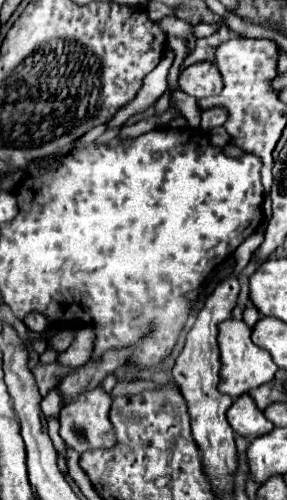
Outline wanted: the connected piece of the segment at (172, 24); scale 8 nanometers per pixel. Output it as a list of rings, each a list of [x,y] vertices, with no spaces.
[[[166,16],[166,18],[162,18],[158,24],[160,24],[160,28],[167,36],[186,38],[189,54],[195,49],[197,38],[194,38],[194,36],[190,34],[190,24],[188,24],[188,22],[184,22],[184,20],[176,18],[176,16]]]

